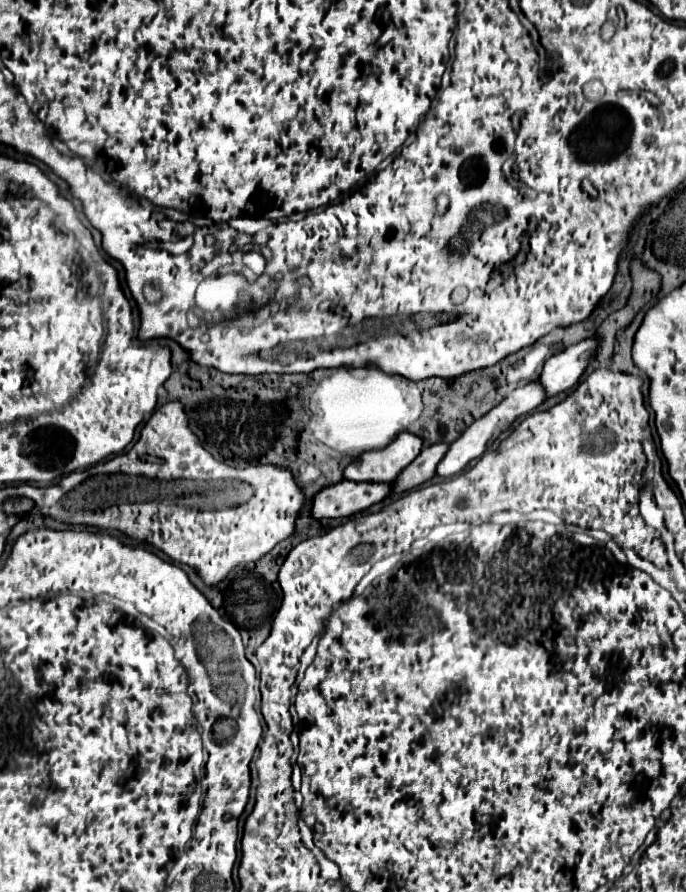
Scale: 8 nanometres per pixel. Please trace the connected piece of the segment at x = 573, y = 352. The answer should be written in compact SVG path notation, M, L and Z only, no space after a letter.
M588 338L546 360L538 382L542 384L548 398L572 388L578 382L588 362L594 358L596 346L598 342L594 338Z

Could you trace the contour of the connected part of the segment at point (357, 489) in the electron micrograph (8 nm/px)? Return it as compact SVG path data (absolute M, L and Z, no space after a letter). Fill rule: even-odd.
M338 482L322 488L312 502L312 518L344 518L382 502L390 494L390 484L358 484Z

